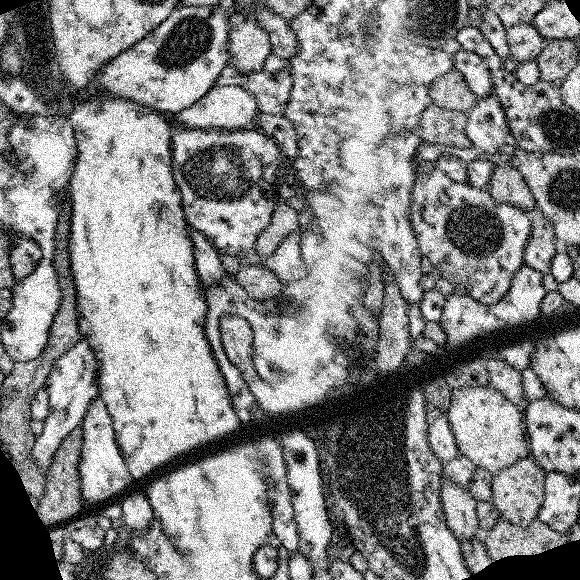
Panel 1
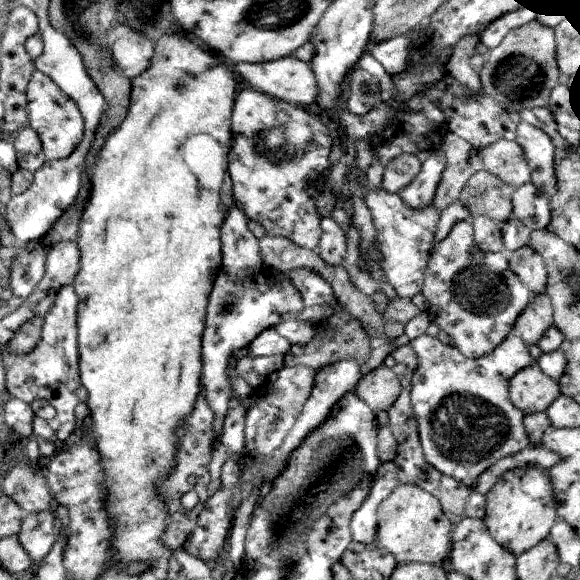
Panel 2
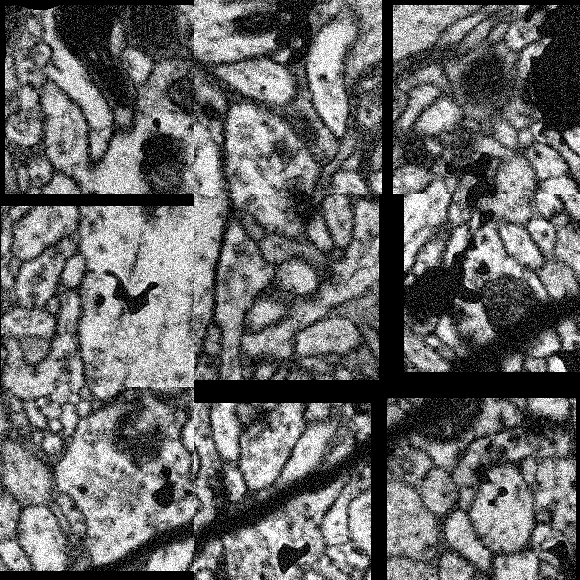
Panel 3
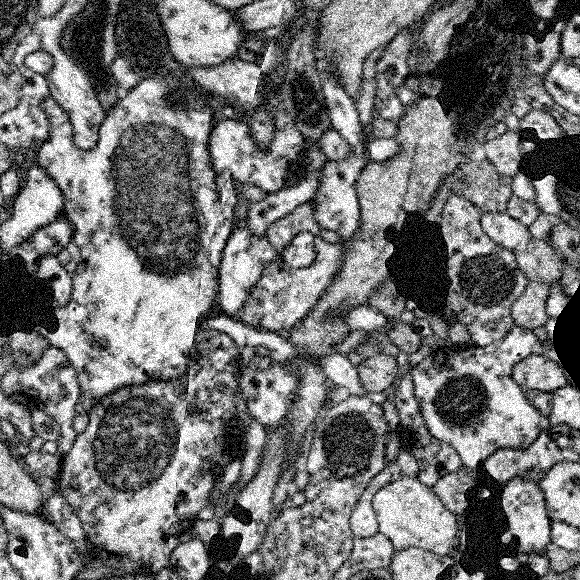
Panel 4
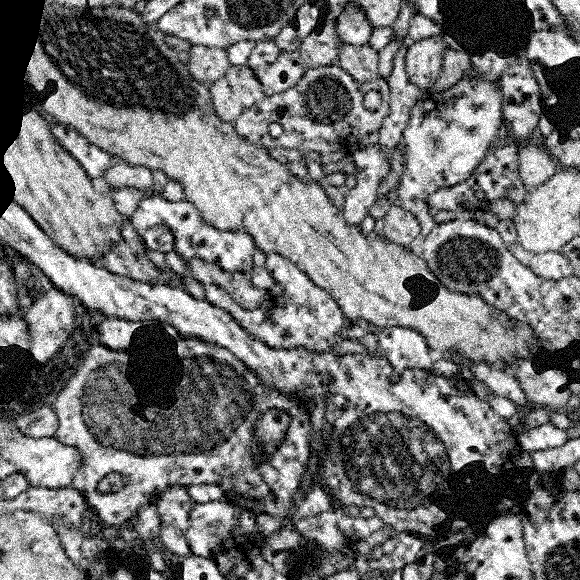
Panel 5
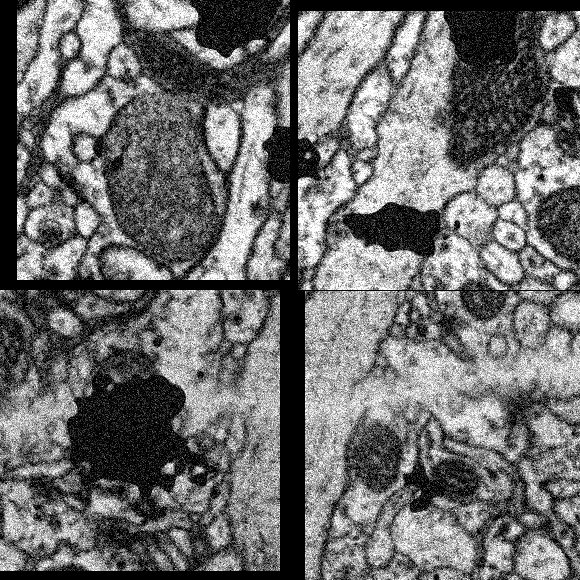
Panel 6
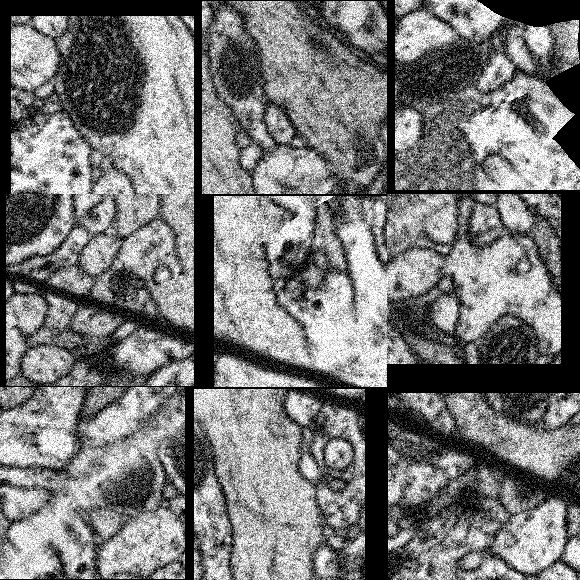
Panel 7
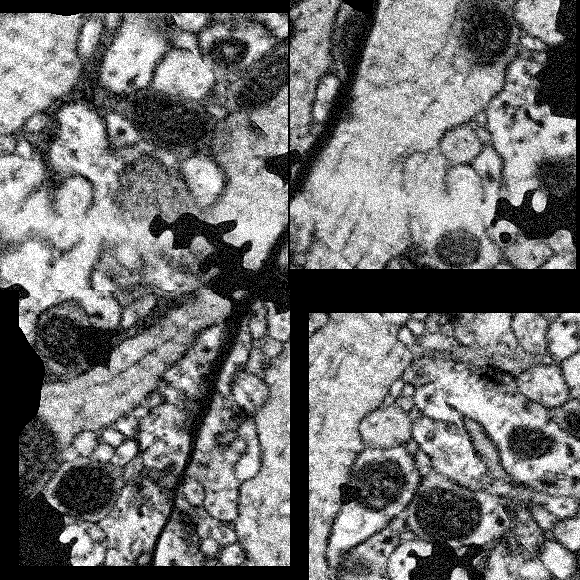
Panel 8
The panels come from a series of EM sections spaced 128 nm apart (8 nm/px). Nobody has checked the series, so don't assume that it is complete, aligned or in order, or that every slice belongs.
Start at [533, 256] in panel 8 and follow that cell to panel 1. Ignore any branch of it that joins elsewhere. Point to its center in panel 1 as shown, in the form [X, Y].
[508, 185]

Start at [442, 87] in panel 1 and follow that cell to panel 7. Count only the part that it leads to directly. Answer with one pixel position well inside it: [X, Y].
[114, 191]

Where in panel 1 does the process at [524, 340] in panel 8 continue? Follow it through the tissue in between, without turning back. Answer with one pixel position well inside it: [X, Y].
[543, 243]

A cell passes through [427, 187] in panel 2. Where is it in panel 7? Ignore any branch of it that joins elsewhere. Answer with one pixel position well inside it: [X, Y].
[325, 314]

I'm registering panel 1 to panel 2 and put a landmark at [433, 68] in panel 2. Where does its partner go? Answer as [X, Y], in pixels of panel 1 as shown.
[339, 45]

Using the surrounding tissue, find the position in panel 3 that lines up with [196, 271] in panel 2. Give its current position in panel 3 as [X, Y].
[194, 274]

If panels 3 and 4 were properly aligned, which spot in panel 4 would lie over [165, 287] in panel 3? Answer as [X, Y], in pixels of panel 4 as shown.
[157, 281]

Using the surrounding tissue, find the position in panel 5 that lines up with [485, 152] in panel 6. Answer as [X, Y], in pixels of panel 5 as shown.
[174, 70]

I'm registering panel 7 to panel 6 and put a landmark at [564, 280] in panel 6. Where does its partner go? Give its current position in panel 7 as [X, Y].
[38, 264]

